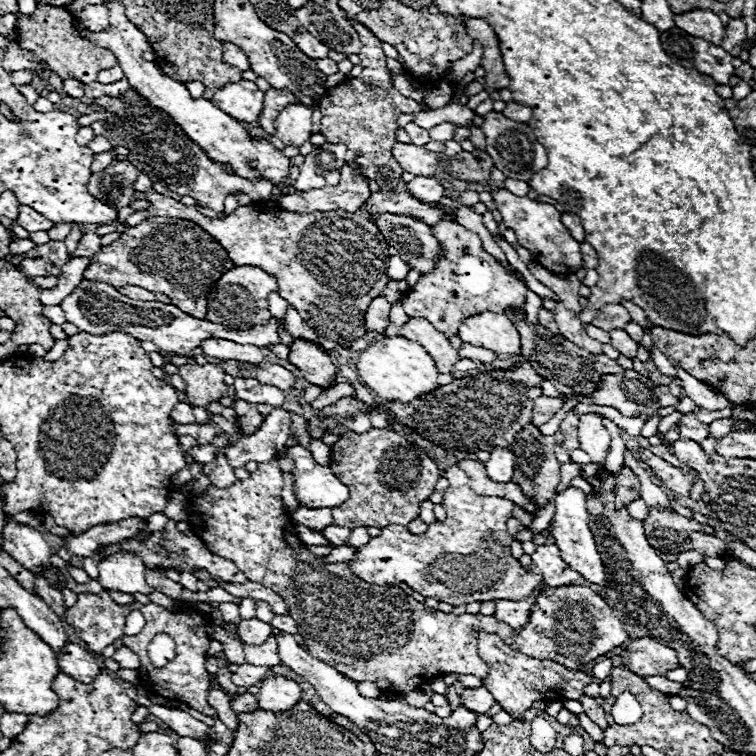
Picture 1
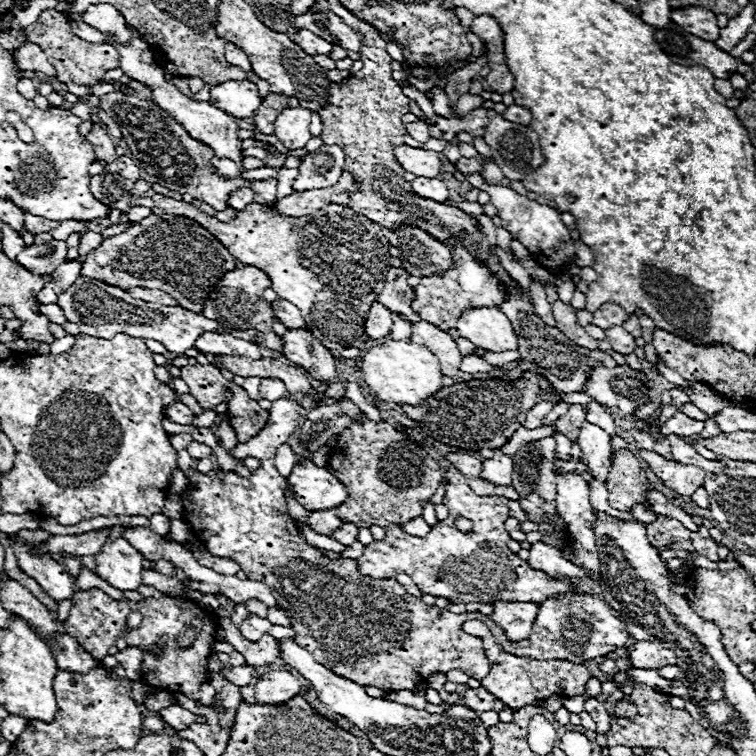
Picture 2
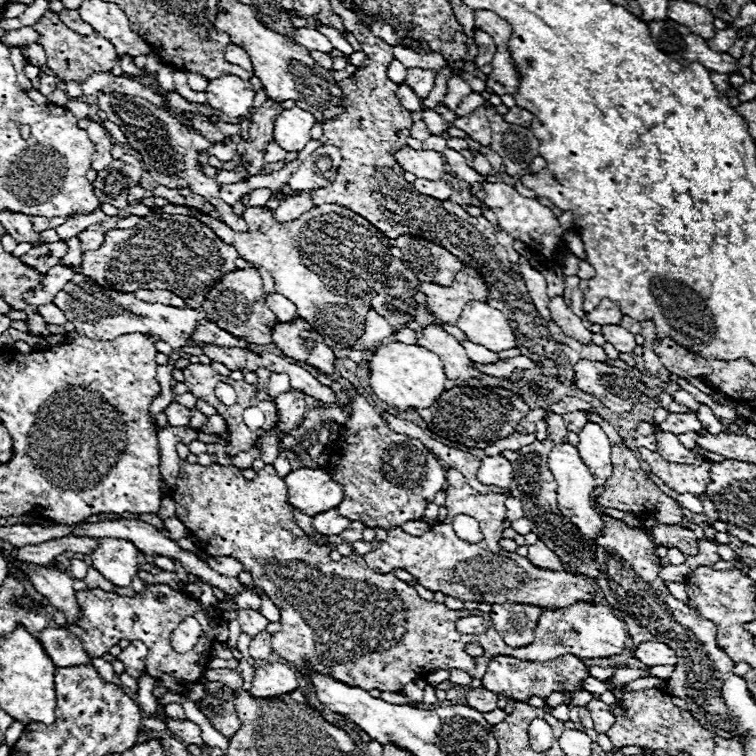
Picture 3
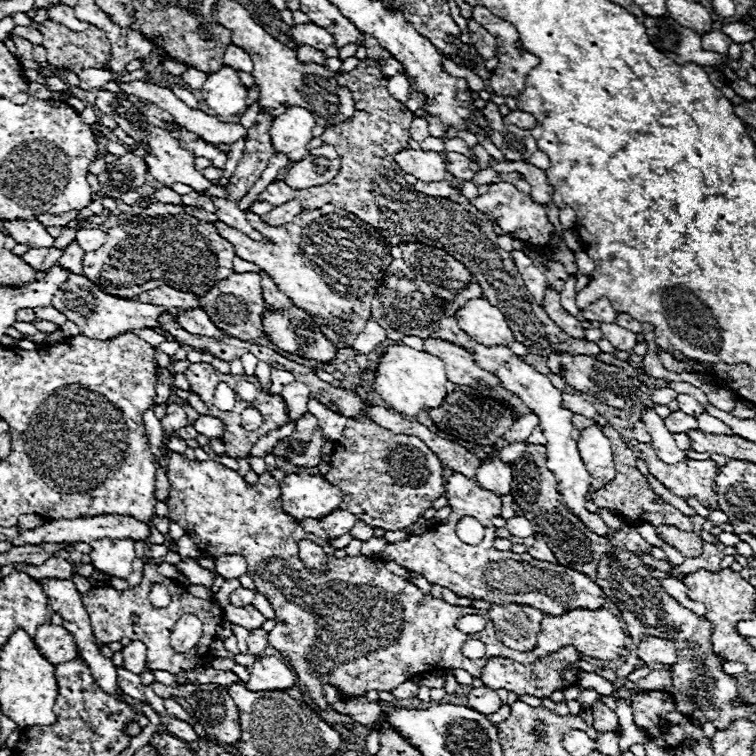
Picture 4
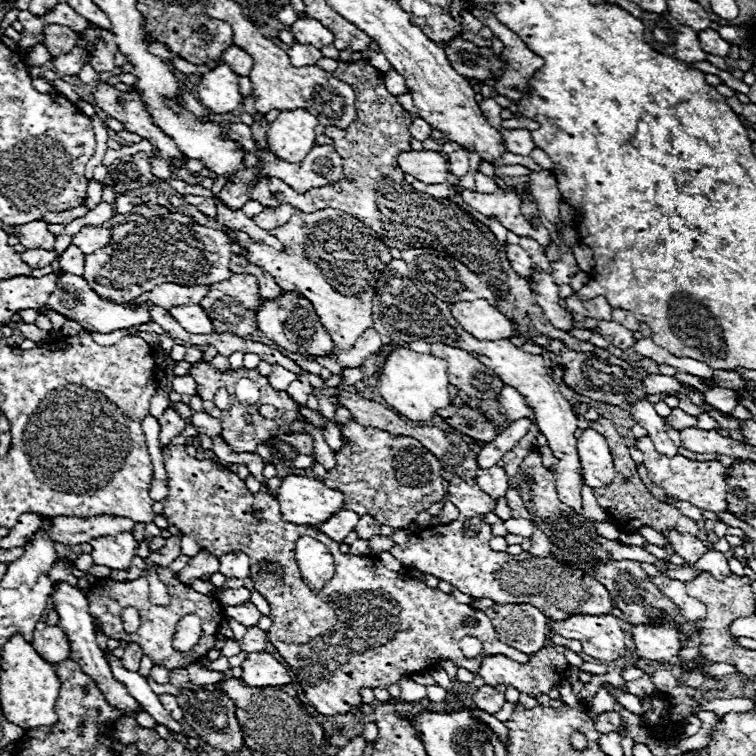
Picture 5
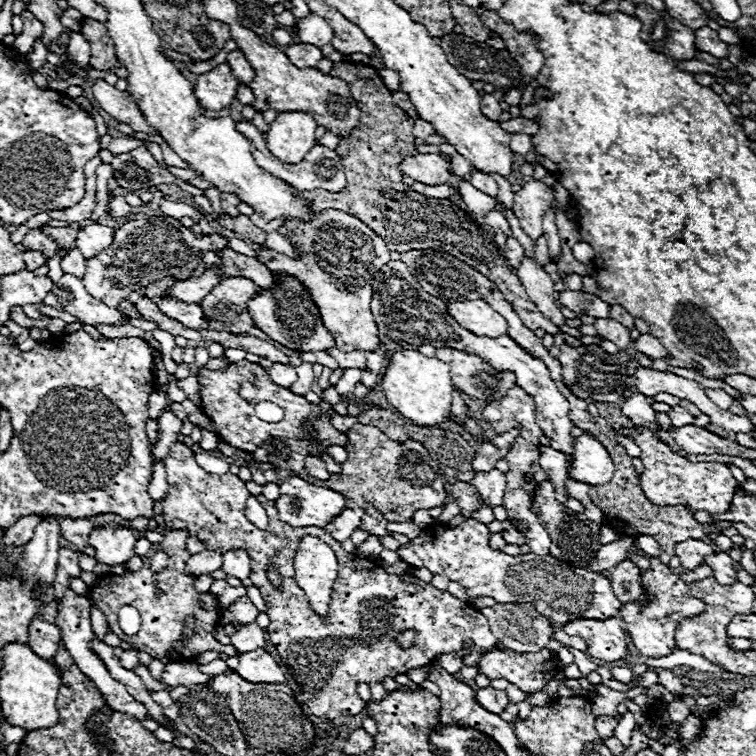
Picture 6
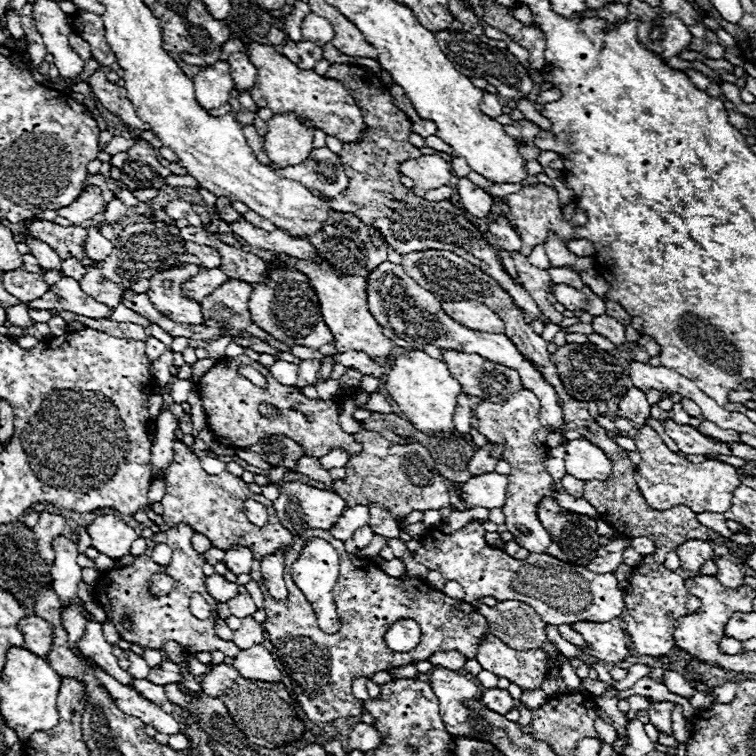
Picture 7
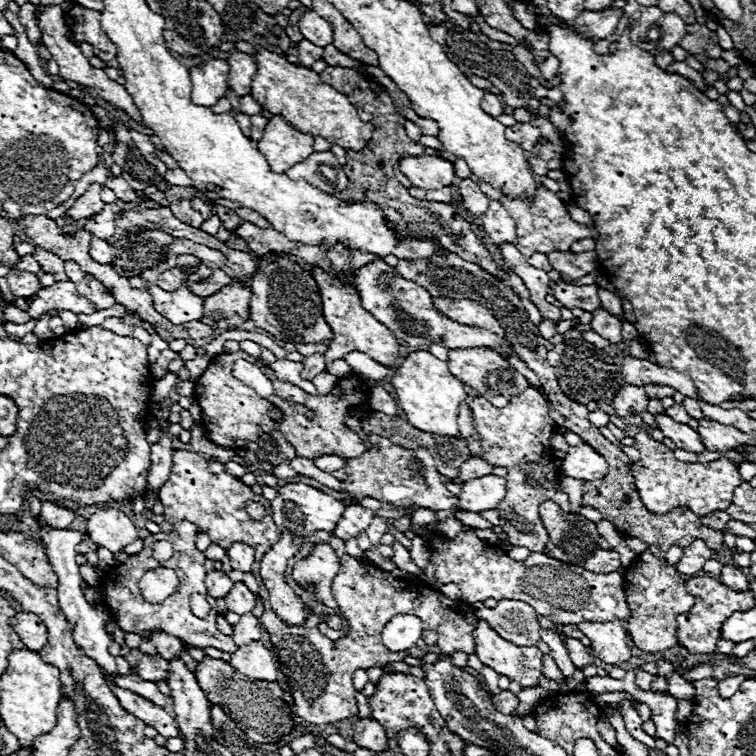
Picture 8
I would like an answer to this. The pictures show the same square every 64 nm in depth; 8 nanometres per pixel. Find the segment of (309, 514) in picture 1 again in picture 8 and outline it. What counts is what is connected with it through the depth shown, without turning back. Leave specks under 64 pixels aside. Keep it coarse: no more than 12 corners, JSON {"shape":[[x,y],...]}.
{"shape":[[348,506],[334,530],[342,540],[356,538],[370,526],[374,512]]}

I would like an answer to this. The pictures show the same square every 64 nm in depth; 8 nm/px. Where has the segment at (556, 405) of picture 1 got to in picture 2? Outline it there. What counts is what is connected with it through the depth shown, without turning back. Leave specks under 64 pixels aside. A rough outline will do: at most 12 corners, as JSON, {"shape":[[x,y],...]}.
{"shape":[[538,402],[528,414],[528,430],[542,424],[542,418],[552,410],[552,402]]}

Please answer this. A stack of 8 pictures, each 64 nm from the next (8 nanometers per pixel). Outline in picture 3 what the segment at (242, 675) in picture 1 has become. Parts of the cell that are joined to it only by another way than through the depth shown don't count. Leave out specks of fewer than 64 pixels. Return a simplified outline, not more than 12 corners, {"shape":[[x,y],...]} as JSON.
{"shape":[[206,670],[202,684],[222,682],[228,688],[240,688],[238,670]]}

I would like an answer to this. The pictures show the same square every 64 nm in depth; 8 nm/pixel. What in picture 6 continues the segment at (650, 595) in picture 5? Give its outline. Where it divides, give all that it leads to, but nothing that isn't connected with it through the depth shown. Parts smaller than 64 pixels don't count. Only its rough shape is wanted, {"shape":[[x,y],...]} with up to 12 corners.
{"shape":[[630,560],[602,572],[622,604],[646,600]]}

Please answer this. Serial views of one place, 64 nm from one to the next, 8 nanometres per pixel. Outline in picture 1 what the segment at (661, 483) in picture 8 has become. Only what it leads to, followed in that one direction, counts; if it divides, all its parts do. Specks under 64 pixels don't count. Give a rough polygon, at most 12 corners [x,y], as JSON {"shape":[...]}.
{"shape":[[646,448],[640,460],[680,496],[690,496],[696,474],[684,474]]}

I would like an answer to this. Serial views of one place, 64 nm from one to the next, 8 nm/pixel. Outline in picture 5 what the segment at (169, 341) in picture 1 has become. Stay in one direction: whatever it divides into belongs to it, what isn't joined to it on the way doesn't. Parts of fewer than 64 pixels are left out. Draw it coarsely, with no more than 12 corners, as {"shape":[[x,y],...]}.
{"shape":[[62,274],[48,306],[84,330],[150,322],[146,308],[100,298],[82,276]]}

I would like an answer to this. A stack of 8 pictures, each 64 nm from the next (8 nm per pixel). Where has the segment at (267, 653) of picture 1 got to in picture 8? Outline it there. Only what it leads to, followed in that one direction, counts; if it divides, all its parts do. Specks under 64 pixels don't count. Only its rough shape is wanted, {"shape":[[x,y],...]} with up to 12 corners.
{"shape":[[252,612],[232,626],[240,646],[262,638],[260,620]]}

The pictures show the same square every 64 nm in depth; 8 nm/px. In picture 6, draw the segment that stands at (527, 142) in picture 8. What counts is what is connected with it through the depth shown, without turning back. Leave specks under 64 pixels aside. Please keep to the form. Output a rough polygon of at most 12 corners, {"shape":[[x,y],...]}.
{"shape":[[520,116],[504,122],[506,132],[538,132],[538,122]]}

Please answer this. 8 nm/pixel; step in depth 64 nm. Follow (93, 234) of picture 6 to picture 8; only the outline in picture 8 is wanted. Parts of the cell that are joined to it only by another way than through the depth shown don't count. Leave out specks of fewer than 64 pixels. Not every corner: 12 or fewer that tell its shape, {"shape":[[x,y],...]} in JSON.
{"shape":[[96,236],[90,256],[100,264],[112,264],[112,246]]}

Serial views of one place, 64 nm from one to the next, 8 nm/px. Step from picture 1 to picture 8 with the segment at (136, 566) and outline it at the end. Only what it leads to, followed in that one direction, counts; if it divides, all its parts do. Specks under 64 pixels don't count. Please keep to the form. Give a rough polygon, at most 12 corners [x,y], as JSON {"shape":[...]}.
{"shape":[[116,508],[88,520],[88,536],[112,554],[138,540],[134,522]]}

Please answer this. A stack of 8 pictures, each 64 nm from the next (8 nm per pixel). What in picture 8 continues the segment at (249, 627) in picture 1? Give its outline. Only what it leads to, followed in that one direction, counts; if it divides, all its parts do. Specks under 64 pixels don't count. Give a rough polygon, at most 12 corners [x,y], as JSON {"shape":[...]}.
{"shape":[[236,582],[224,596],[226,608],[236,614],[252,612],[254,594]]}

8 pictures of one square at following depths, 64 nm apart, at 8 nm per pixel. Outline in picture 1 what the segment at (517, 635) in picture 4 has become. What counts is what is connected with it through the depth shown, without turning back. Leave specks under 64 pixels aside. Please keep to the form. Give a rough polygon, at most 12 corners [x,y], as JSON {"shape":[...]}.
{"shape":[[536,596],[496,600],[494,618],[514,630],[528,624]]}

